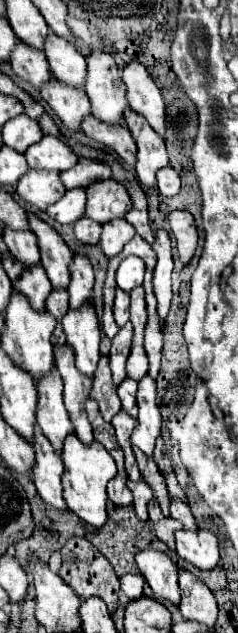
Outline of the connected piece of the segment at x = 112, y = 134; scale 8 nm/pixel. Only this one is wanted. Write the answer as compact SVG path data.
M89 116L85 118L83 132L87 138L93 138L95 142L109 148L125 168L133 168L137 160L137 146L131 138L131 132L127 126L105 126L105 122L97 122L97 118Z

